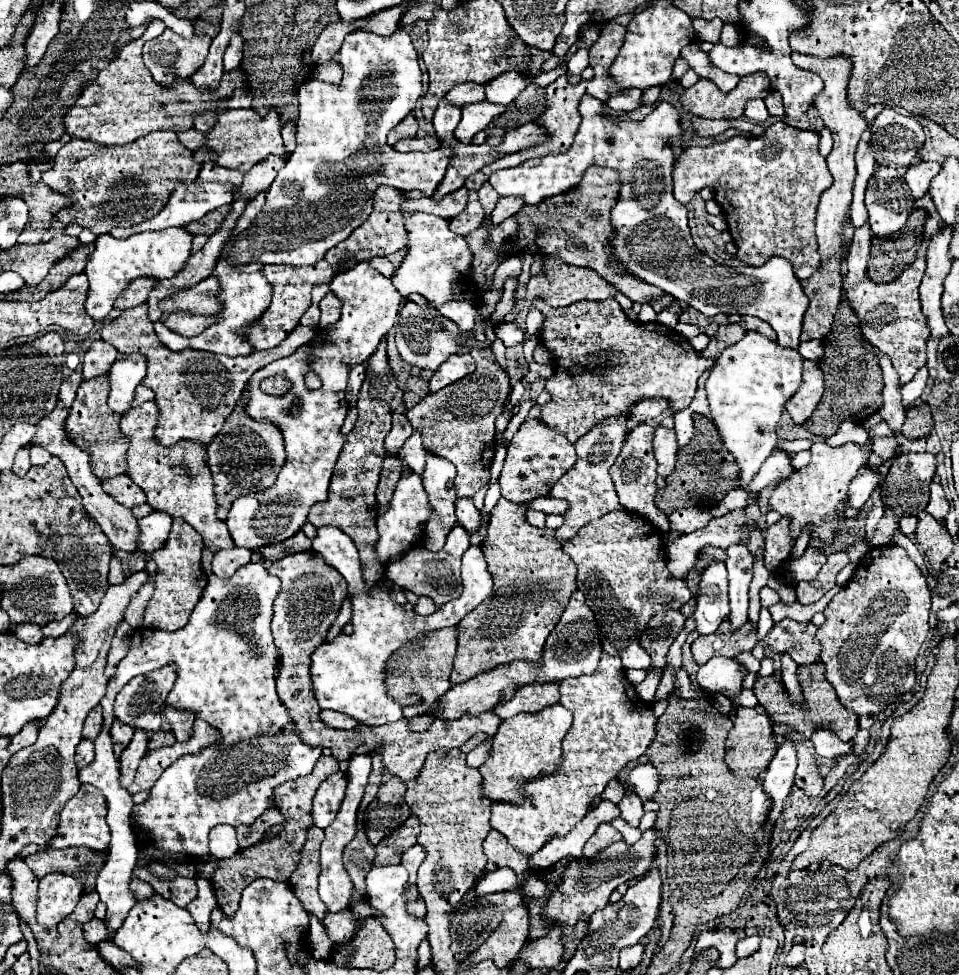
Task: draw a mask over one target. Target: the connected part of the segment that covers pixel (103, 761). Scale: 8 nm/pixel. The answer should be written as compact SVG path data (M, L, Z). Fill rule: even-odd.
M262 562L240 567L228 580L210 574L188 624L176 632L136 628L130 640L130 652L120 660L116 674L108 682L106 696L100 702L104 724L94 740L96 758L90 766L80 770L80 782L100 786L100 778L112 778L112 770L116 770L118 762L110 740L110 726L116 720L114 698L124 684L144 674L144 670L174 664L178 678L166 704L178 710L190 710L196 718L206 720L222 734L220 748L210 748L198 756L182 756L174 762L142 804L134 806L130 792L122 788L104 794L108 806L106 824L110 826L112 840L108 862L98 874L96 892L108 906L106 924L112 936L136 902L134 892L130 892L130 878L138 852L142 856L152 854L156 860L164 860L164 854L174 852L190 858L208 855L210 828L216 824L250 826L270 806L272 790L286 780L306 776L322 754L322 748L306 746L298 740L290 716L276 694L278 648L270 632L270 618L278 592L280 580L269 574ZM130 824L138 836L148 836L138 842L138 848Z

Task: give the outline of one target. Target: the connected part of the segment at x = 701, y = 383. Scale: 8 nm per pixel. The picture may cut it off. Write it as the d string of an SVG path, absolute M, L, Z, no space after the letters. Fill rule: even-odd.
M704 373L699 379L697 384L696 396L692 400L692 404L688 406L690 412L698 412L706 418L710 418L710 410L708 410L708 400L706 400L705 383L708 379L709 373Z

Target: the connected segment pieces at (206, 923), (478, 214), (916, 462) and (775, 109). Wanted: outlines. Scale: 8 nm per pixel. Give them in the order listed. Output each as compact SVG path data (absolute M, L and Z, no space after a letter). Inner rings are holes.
M198 878L196 884L198 884L198 896L186 908L192 914L192 918L196 920L198 928L202 928L202 932L208 932L208 928L210 928L210 912L216 906L216 896L214 896L214 890L212 890L208 880Z
M468 190L468 204L464 208L464 212L460 212L456 218L450 220L450 230L456 234L470 234L472 230L476 230L484 218L484 210L478 202L478 192L476 190Z
M924 452L924 454L900 454L892 460L890 470L882 482L882 502L884 502L886 512L884 512L882 524L876 528L876 534L872 538L874 546L886 546L890 542L900 516L908 516L908 514L918 516L918 512L922 512L926 508L928 496L930 496L928 484L934 478L934 472L936 472L936 458L928 452Z
M770 92L770 94L764 98L764 102L766 102L766 108L768 108L768 112L770 112L772 116L778 116L778 118L784 116L782 96L778 96L778 92Z

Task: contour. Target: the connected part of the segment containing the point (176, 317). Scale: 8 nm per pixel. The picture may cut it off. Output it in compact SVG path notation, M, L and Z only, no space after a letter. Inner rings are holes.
M178 312L178 314L170 314L164 324L174 330L174 332L180 332L182 336L196 336L200 334L204 328L208 328L210 324L214 322L214 316L194 316L194 314L184 314L184 312Z

